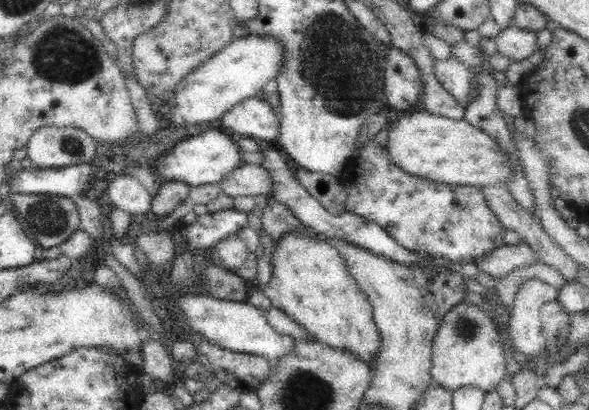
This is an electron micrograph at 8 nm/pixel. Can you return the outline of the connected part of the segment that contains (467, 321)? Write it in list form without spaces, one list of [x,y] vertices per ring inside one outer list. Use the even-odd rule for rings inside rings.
[[[466,301],[455,305],[443,317],[431,347],[431,381],[454,391],[474,386],[482,391],[495,390],[506,377],[506,359],[496,322],[484,308]]]

